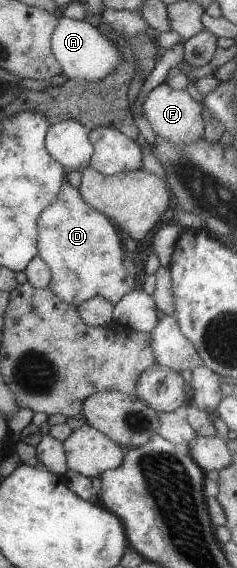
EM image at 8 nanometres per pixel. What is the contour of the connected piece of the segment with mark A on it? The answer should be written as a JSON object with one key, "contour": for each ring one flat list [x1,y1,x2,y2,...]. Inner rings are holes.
{"contour":[[64,16,57,18,57,24,49,36,49,46,53,58,57,60,57,64,61,68,61,75,67,79,80,79,85,81,97,81,105,78,115,64,119,62,120,52,116,46,105,36,101,36,101,32,97,27,91,26,87,21,70,20]]}

